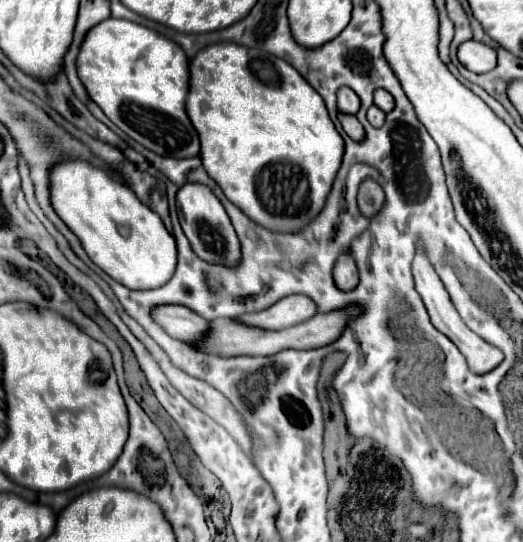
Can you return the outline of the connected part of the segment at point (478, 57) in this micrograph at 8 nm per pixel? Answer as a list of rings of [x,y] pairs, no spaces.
[[[464,41],[458,45],[458,61],[474,73],[486,73],[496,67],[496,53],[484,43],[478,41]]]

